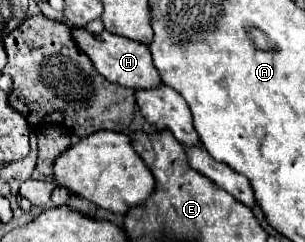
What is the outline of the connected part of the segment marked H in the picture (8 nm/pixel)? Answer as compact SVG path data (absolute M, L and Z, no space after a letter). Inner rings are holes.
M73 29L73 39L75 43L79 45L79 49L89 55L89 59L93 61L95 69L111 83L121 83L121 85L127 85L131 89L139 89L139 87L157 87L161 83L161 77L153 65L153 59L151 59L151 51L147 45L139 43L139 41L133 41L133 39L127 39L127 37L119 37L119 35L113 35L109 31L103 31L99 35L95 33L89 33L85 29Z

